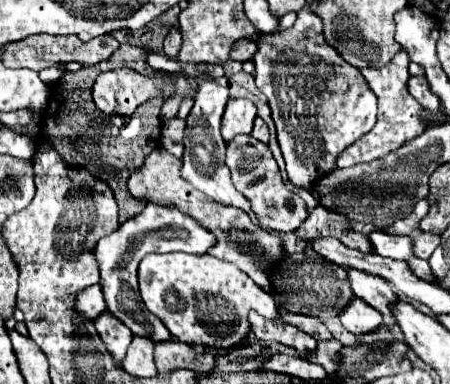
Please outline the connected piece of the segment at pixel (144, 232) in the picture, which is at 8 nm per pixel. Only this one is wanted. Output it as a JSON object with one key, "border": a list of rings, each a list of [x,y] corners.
{"border":[[[150,206],[124,222],[114,234],[104,236],[94,250],[98,268],[100,268],[100,286],[104,292],[104,300],[108,306],[108,312],[124,322],[134,336],[144,336],[154,342],[166,342],[170,340],[170,332],[164,328],[164,324],[146,310],[140,294],[138,294],[138,278],[136,268],[138,262],[150,254],[150,252],[188,252],[188,254],[206,254],[214,246],[216,238],[210,230],[206,230],[200,222],[194,222],[188,214],[182,214],[180,210],[166,210],[166,206]]]}

